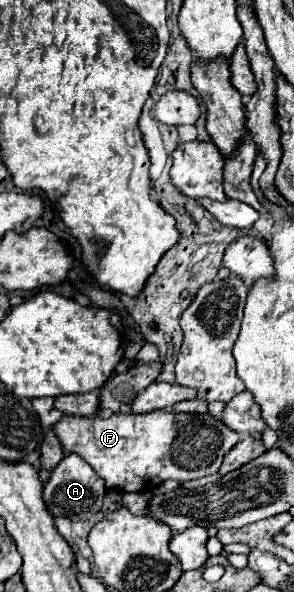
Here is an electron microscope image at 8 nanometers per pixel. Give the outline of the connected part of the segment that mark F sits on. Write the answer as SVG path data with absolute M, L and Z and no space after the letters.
M154 410L148 414L112 414L108 418L70 418L64 416L54 424L56 436L66 452L76 452L82 456L92 470L106 482L106 488L116 488L122 492L146 492L162 484L164 480L196 480L208 474L216 474L222 466L224 456L240 442L240 434L232 432L220 418L212 414L186 414Z

